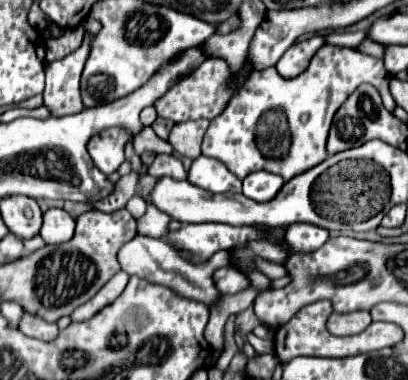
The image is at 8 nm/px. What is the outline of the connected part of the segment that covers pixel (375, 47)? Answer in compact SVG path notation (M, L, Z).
M362 41L360 45L358 45L358 49L362 51L362 53L368 53L368 55L372 55L372 57L384 57L384 47L382 45L378 45L378 43L374 43L374 41Z

